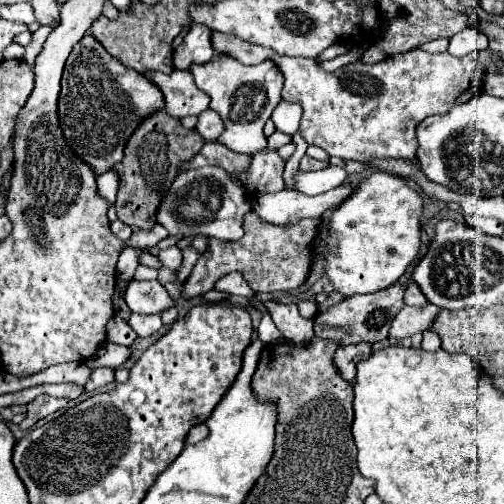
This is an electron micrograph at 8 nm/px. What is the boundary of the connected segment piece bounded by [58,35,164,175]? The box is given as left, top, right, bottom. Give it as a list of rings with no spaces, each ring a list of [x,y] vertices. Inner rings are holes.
[[[92,35],[80,39],[72,49],[60,85],[58,119],[62,121],[62,133],[74,153],[78,153],[78,159],[86,161],[98,175],[122,161],[130,133],[146,115],[164,107],[164,97],[158,93],[158,87],[122,65]]]

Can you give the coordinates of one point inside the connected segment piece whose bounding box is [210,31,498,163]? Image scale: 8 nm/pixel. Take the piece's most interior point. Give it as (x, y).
(360, 112)

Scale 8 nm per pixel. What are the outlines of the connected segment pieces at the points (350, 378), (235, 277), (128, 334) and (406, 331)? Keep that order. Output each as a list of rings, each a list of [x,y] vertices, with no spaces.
[[[354,343],[348,347],[338,347],[334,353],[334,367],[338,367],[338,373],[342,375],[344,381],[354,383],[356,377],[356,363],[366,359],[372,353],[370,343]]]
[[[230,273],[226,277],[222,277],[216,283],[218,291],[228,291],[232,295],[242,295],[242,297],[254,297],[254,291],[248,287],[248,283],[244,281],[244,277],[240,277],[240,273]]]
[[[112,317],[110,321],[108,321],[108,341],[112,341],[112,343],[120,343],[120,345],[132,345],[134,343],[134,339],[138,337],[130,327],[128,327],[128,323],[124,321],[124,319],[120,319],[120,317]]]
[[[404,305],[400,313],[396,313],[392,325],[390,325],[390,335],[400,339],[400,337],[410,337],[414,333],[422,333],[430,329],[430,323],[436,319],[440,309],[436,305],[424,305],[424,307],[408,307]]]

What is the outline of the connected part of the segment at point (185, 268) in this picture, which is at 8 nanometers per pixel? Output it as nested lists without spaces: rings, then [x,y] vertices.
[[[188,245],[186,249],[182,249],[182,265],[180,265],[180,269],[176,271],[176,277],[178,277],[180,283],[184,283],[184,281],[188,279],[188,275],[190,275],[190,271],[192,271],[194,263],[198,261],[198,257],[200,257],[200,253],[198,253],[192,245]]]

